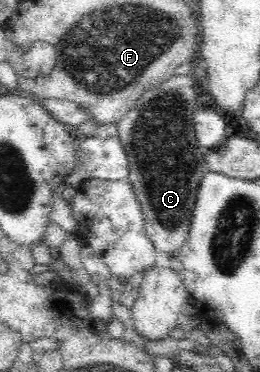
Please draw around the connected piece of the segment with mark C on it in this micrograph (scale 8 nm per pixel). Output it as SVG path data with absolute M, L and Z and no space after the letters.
M170 76L150 92L144 93L134 108L118 122L119 139L127 150L129 182L132 184L145 220L145 229L153 242L155 252L174 254L186 240L192 208L196 202L202 176L209 171L205 166L205 151L197 143L193 129L193 114L198 104L198 92L194 90L194 76Z

